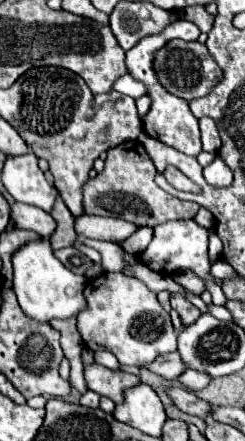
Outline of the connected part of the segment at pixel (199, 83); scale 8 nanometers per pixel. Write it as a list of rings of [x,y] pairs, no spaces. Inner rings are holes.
[[[170,40],[170,42],[166,42],[166,46],[156,50],[156,54],[154,54],[154,72],[158,76],[158,82],[170,94],[174,94],[174,96],[178,96],[186,102],[206,96],[206,92],[222,76],[218,64],[208,54],[208,48],[200,42],[186,42],[186,40]]]

